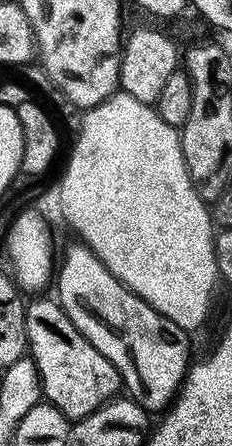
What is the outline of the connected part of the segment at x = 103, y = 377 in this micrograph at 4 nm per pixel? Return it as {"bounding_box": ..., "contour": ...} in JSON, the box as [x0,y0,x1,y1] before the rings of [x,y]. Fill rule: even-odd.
{"bounding_box":[25,295,121,423],"contour":[[[39,295],[26,302],[25,331],[27,332],[27,347],[29,356],[35,361],[42,385],[42,396],[50,404],[55,405],[67,416],[68,421],[74,423],[97,411],[105,402],[111,400],[120,392],[121,382],[117,367],[97,351],[73,327],[73,323],[65,315],[58,300]]]}

